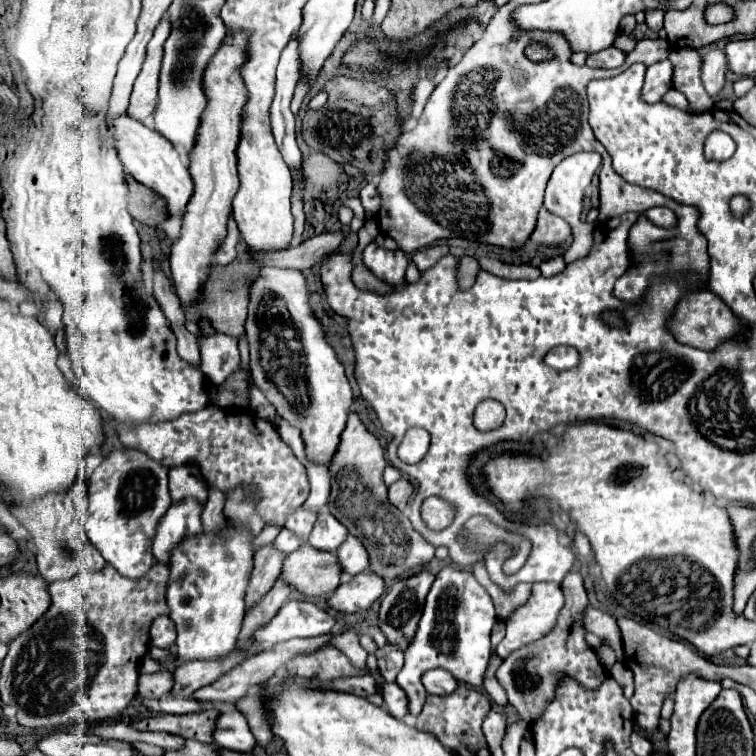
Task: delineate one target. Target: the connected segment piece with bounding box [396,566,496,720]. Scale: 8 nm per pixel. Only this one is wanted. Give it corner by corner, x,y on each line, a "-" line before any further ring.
446,566
436,576
420,618
418,634
412,640
412,646
406,650
406,662
400,670
396,682
408,696
408,720
414,720
420,714
424,704
424,686
420,678
432,668
442,668
452,672
458,682
472,686
482,684
484,670
490,658
490,632
496,624
494,604
488,592
476,582
476,578
466,570
456,570

